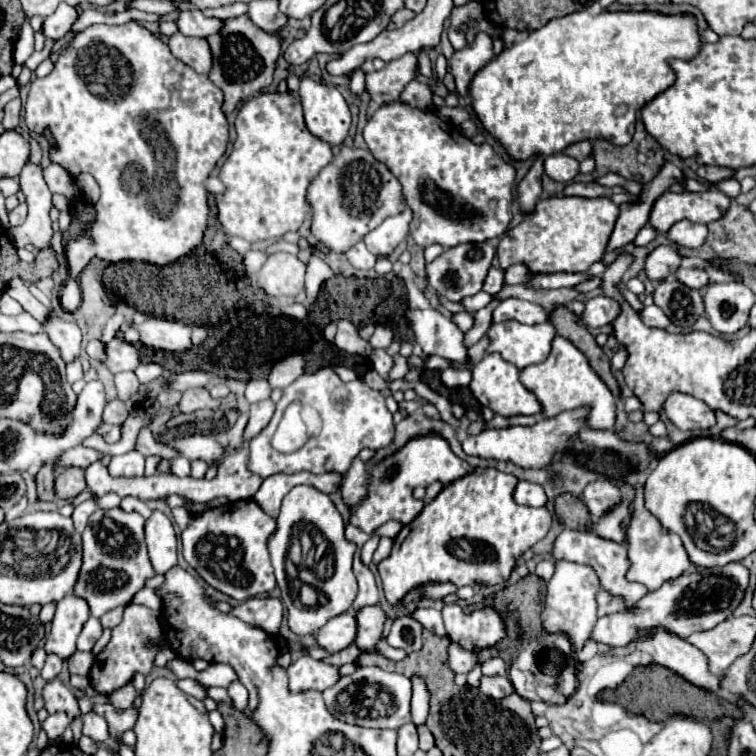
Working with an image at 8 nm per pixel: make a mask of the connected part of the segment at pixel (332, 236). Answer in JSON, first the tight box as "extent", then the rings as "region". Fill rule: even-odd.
{"extent":[307,146,407,252],"region":[[[341,146],[339,154],[309,184],[307,202],[311,206],[311,234],[331,252],[347,252],[385,218],[407,208],[401,184],[369,150]]]}

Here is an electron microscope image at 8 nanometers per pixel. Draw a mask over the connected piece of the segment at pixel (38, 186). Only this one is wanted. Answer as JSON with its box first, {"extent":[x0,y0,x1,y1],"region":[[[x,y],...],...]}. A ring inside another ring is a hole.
{"extent":[9,162,53,248],"region":[[[27,162],[19,174],[21,192],[27,198],[29,214],[27,220],[17,226],[9,228],[11,236],[25,236],[25,242],[31,242],[35,248],[47,248],[53,236],[51,230],[51,190],[47,188],[47,182],[43,178],[43,168],[37,162]]]}

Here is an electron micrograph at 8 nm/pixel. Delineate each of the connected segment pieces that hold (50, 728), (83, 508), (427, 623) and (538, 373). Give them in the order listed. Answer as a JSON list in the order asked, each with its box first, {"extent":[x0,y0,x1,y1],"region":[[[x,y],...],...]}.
[{"extent":[41,712,69,740],"region":[[[55,712],[55,714],[51,714],[41,726],[43,726],[43,730],[47,732],[47,736],[49,736],[51,740],[55,740],[55,738],[59,738],[59,736],[63,734],[63,730],[69,726],[69,718],[67,718],[65,712]]]},{"extent":[73,500,97,532],"region":[[[87,500],[83,504],[79,504],[75,510],[73,510],[73,522],[75,522],[75,530],[81,532],[85,528],[85,522],[87,518],[97,510],[97,504],[95,500]]]},{"extent":[411,606,447,638],"region":[[[417,606],[413,612],[411,612],[413,618],[417,618],[429,632],[441,636],[441,638],[447,638],[447,632],[445,632],[445,626],[443,626],[443,620],[441,620],[441,612],[435,610],[435,608],[421,608]]]},{"extent":[521,336,617,430],"region":[[[557,336],[553,340],[553,350],[549,358],[541,364],[533,364],[521,370],[521,382],[527,390],[531,390],[541,408],[543,418],[553,418],[563,410],[575,410],[575,408],[589,408],[589,414],[585,418],[585,426],[593,430],[613,430],[617,408],[611,390],[605,386],[605,382],[597,376],[597,372],[589,366],[587,358],[565,338]]]}]

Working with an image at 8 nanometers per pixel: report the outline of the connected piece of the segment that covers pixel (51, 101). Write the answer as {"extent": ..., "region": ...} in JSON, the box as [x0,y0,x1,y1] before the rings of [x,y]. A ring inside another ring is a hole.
{"extent":[25,20,229,310],"region":[[[133,20],[123,26],[95,24],[85,28],[71,40],[65,52],[59,54],[53,72],[31,82],[25,102],[27,128],[37,134],[47,128],[57,142],[57,148],[51,150],[51,160],[67,168],[71,176],[89,172],[101,188],[101,196],[95,204],[97,218],[89,234],[67,244],[69,278],[61,290],[63,310],[77,310],[81,302],[81,296],[77,296],[77,276],[95,256],[107,262],[139,260],[167,266],[193,252],[203,242],[209,214],[205,180],[215,168],[215,162],[225,154],[229,142],[229,124],[221,104],[221,90],[217,90],[205,74],[197,74],[177,60],[167,44]],[[169,72],[179,76],[175,88],[167,88],[163,82]],[[147,186],[169,186],[169,190],[161,190],[153,196]]]}

